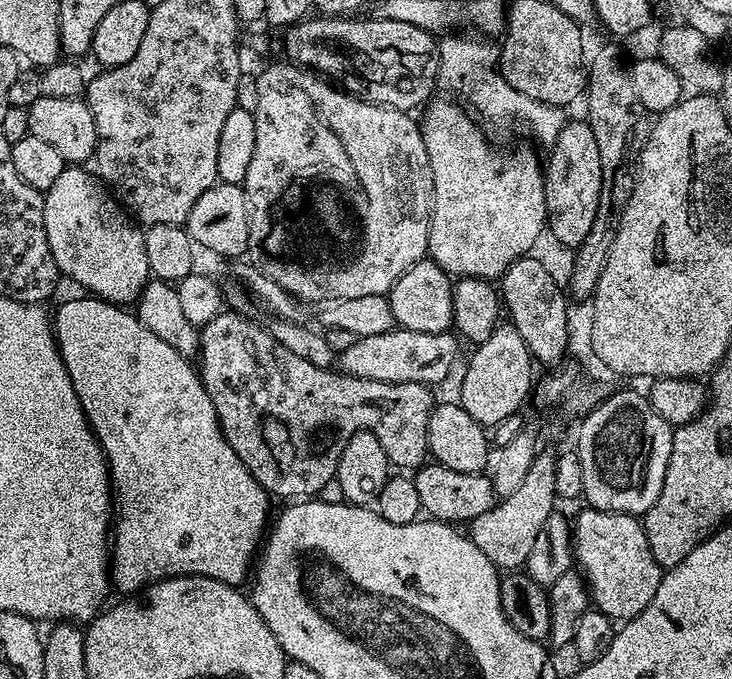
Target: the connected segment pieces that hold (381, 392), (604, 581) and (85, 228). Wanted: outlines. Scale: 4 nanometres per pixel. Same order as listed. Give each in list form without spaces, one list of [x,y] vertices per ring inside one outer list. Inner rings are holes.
[[[225,310],[220,315],[215,316],[209,324],[203,325],[200,328],[198,371],[206,394],[210,394],[210,402],[214,402],[216,420],[220,423],[220,429],[226,438],[226,442],[230,442],[234,454],[238,454],[238,458],[246,466],[246,470],[250,470],[250,474],[254,474],[254,478],[269,494],[273,497],[292,496],[288,498],[319,497],[323,493],[320,491],[327,484],[331,485],[333,483],[336,471],[338,470],[338,462],[342,458],[344,444],[356,432],[374,433],[378,438],[378,442],[382,442],[382,450],[386,450],[389,465],[396,467],[397,464],[400,467],[397,469],[400,470],[415,470],[424,467],[430,456],[428,450],[428,419],[434,407],[434,399],[432,400],[433,389],[429,385],[419,384],[418,382],[406,382],[405,384],[374,382],[373,380],[345,376],[336,370],[310,366],[310,362],[306,362],[306,358],[298,358],[298,354],[290,354],[290,350],[286,350],[286,346],[278,343],[265,325],[263,328],[262,325],[255,324],[252,320],[247,320],[248,318],[247,315],[235,310]]]
[[[591,506],[585,509],[574,516],[571,531],[574,560],[586,577],[591,603],[595,611],[606,614],[613,622],[632,620],[650,606],[650,598],[654,598],[662,575],[660,564],[650,554],[643,523],[623,512],[599,512]]]
[[[66,166],[54,186],[44,192],[44,221],[50,254],[54,254],[61,273],[81,284],[85,293],[110,304],[128,306],[140,299],[140,292],[150,279],[144,234],[115,195],[86,169]]]

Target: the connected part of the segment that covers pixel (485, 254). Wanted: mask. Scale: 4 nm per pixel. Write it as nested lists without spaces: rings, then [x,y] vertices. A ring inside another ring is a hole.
[[[433,99],[423,109],[424,120],[420,124],[426,154],[430,154],[430,170],[434,174],[428,256],[453,278],[473,276],[475,280],[496,282],[515,260],[533,251],[532,247],[539,242],[540,235],[545,235],[548,215],[542,160],[528,148],[516,148],[513,152],[495,148],[484,137],[483,130],[479,128],[481,125],[473,119],[469,109],[455,99],[447,99]]]

